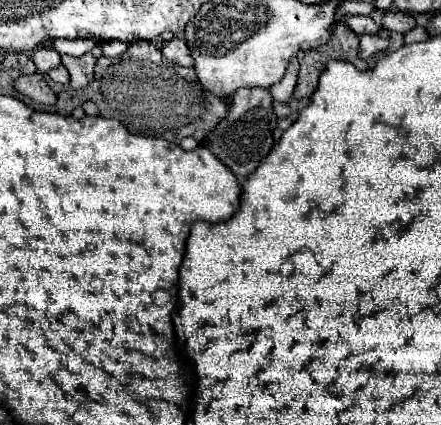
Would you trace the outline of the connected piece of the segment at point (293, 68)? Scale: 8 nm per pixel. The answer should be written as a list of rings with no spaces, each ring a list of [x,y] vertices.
[[[292,58],[290,64],[288,64],[288,70],[286,70],[286,74],[284,74],[284,78],[282,78],[276,86],[270,88],[272,98],[274,98],[276,102],[284,102],[284,104],[286,104],[286,102],[292,98],[292,94],[294,94],[296,78],[298,78],[298,60]]]

